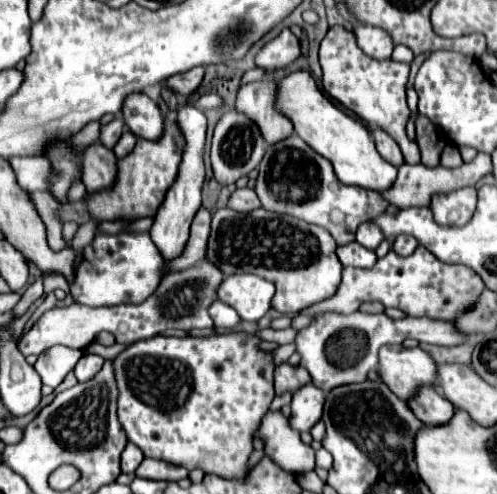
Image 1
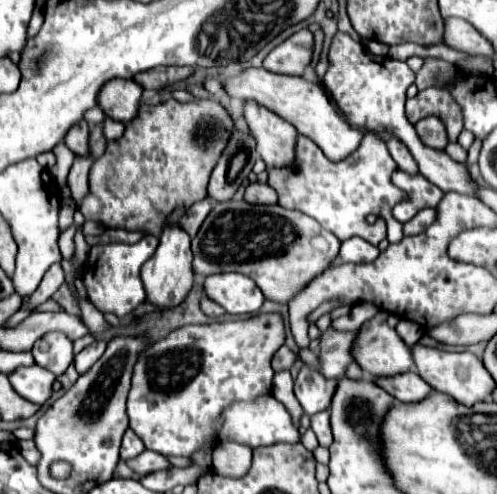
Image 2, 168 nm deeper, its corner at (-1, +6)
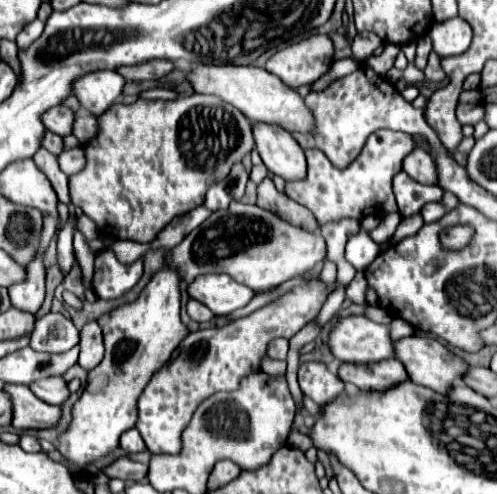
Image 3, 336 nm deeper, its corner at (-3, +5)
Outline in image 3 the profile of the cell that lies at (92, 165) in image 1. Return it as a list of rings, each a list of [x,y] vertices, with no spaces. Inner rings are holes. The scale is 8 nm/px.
[[[54,107],[52,111],[48,111],[48,115],[44,117],[44,123],[48,123],[48,129],[52,133],[58,133],[62,137],[72,135],[74,131],[74,111],[68,107]]]

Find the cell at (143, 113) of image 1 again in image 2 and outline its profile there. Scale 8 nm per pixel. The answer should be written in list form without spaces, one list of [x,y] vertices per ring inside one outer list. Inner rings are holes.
[[[114,78],[114,82],[106,82],[106,86],[102,86],[102,94],[98,94],[98,104],[102,108],[102,112],[118,122],[130,122],[136,112],[138,112],[138,100],[142,96],[142,86],[138,86],[134,80],[130,78]]]

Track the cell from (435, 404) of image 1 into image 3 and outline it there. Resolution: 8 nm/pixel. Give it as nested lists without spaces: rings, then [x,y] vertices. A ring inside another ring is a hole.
[[[386,359],[384,363],[376,363],[376,367],[352,367],[352,363],[342,363],[338,369],[338,377],[344,383],[354,383],[362,391],[388,391],[404,381],[408,381],[408,373],[398,359]]]

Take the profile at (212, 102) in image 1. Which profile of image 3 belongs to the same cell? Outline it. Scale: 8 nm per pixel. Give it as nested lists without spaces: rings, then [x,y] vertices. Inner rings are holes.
[[[252,123],[256,151],[270,173],[280,175],[284,181],[304,179],[306,157],[296,139],[280,125]]]

